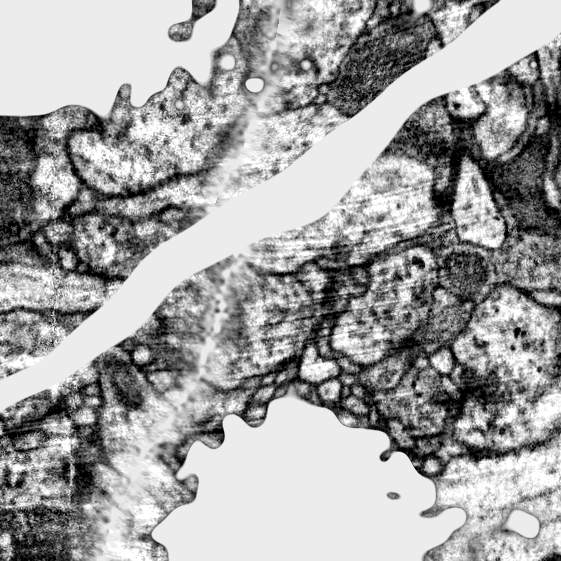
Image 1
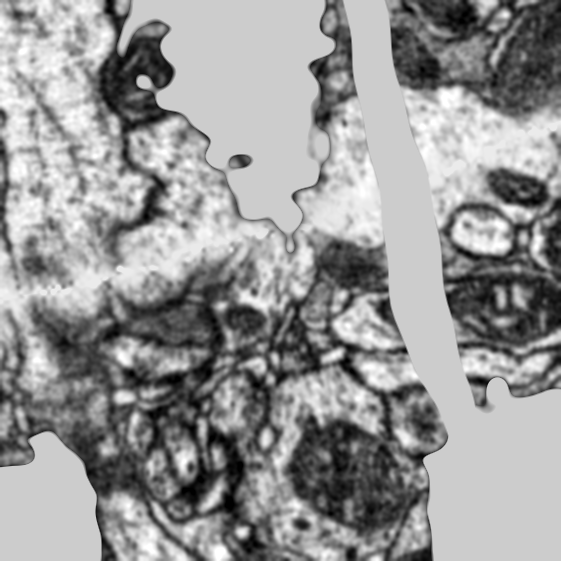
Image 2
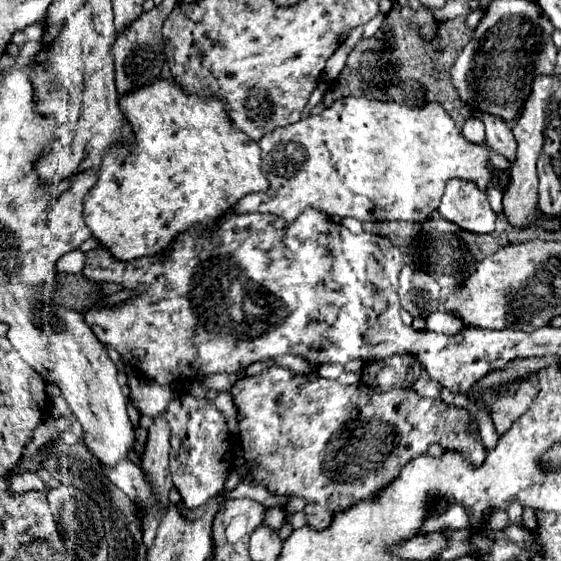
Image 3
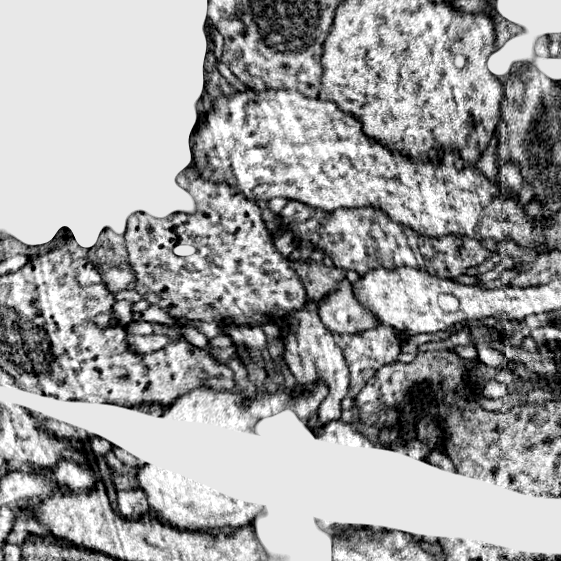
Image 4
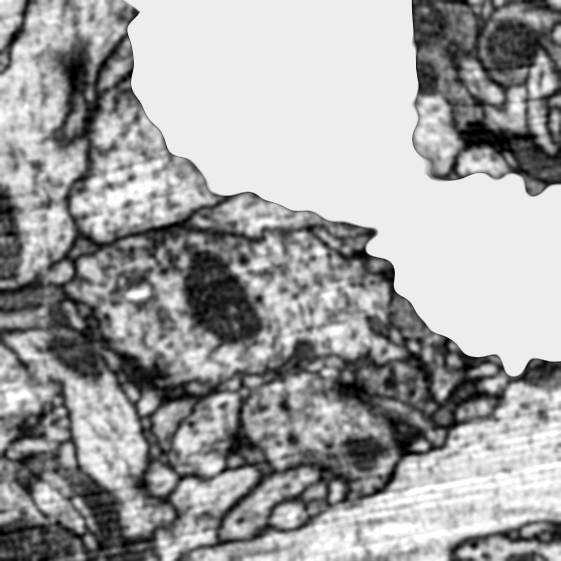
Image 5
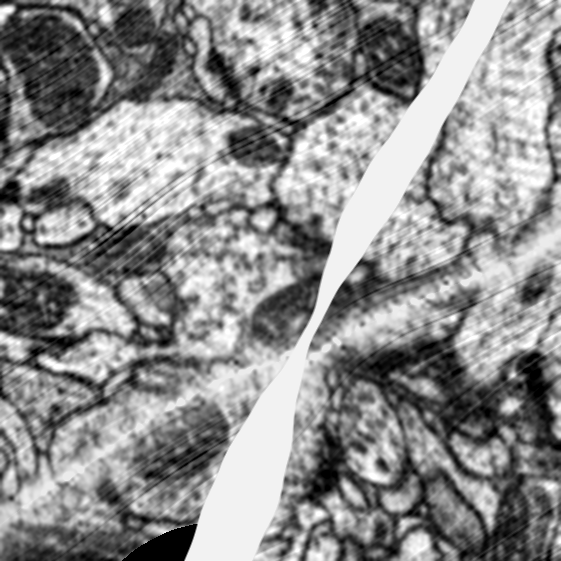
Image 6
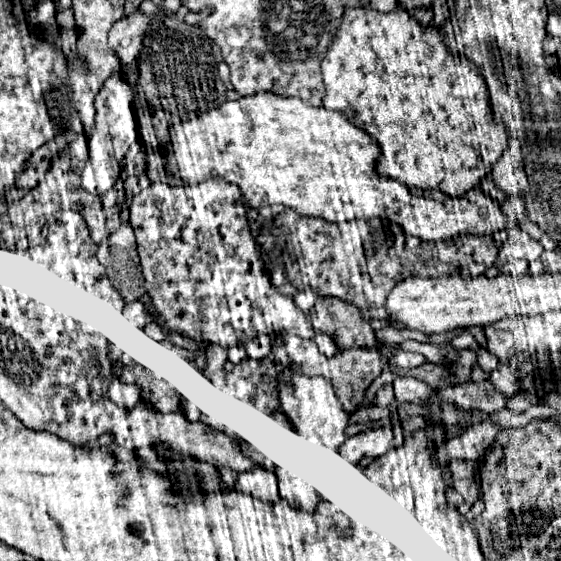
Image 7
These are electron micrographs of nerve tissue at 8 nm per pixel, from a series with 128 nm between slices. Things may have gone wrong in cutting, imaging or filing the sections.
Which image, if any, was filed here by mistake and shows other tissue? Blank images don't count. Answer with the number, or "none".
none

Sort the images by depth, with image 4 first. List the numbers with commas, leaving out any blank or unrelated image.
4, 7, 1, 5, 3, 6, 2

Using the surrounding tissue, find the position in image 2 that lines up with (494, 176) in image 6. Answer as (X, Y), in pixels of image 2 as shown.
(54, 153)

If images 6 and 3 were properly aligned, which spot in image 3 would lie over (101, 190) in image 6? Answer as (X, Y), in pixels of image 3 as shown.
(436, 187)

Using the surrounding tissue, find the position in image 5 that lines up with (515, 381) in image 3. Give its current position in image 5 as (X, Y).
(503, 406)

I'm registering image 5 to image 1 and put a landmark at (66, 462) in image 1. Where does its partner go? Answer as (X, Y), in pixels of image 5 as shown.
(46, 470)

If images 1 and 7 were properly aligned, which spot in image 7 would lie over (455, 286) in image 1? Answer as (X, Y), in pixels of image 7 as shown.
(125, 240)

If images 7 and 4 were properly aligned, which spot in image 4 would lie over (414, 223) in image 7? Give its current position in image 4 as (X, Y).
(409, 211)

